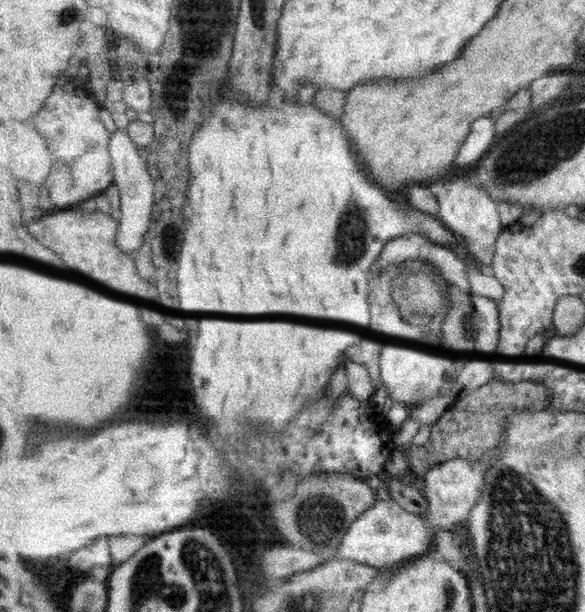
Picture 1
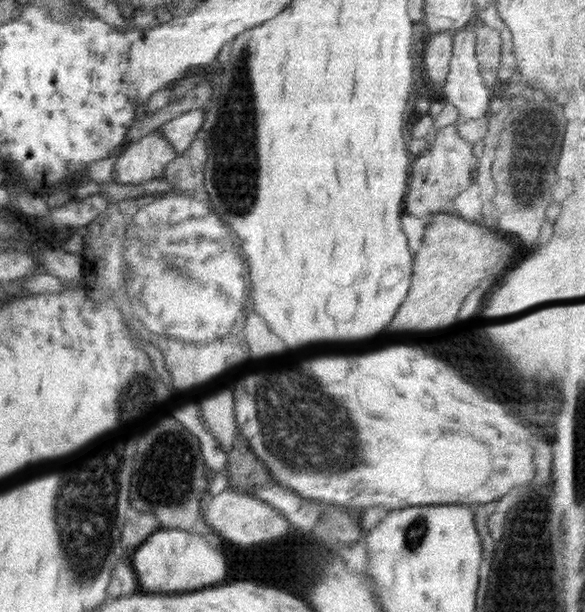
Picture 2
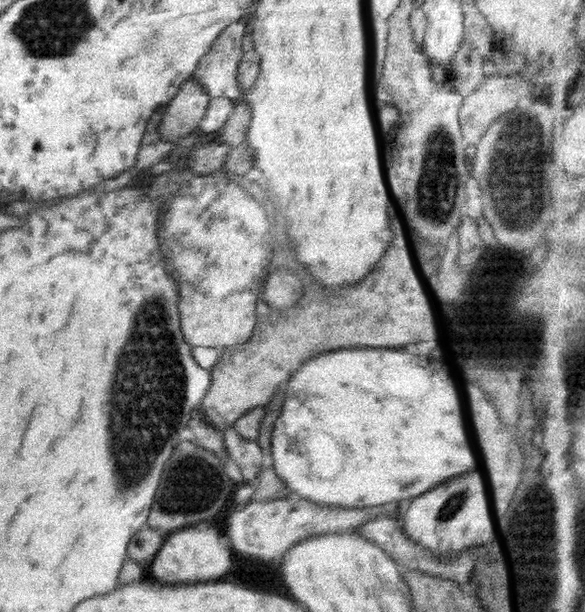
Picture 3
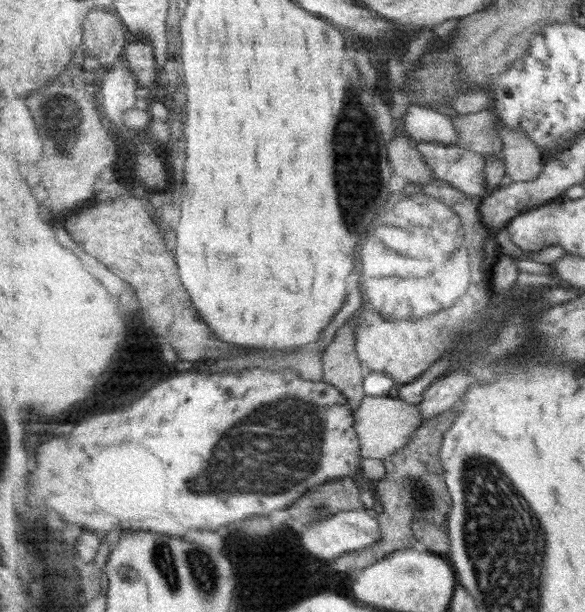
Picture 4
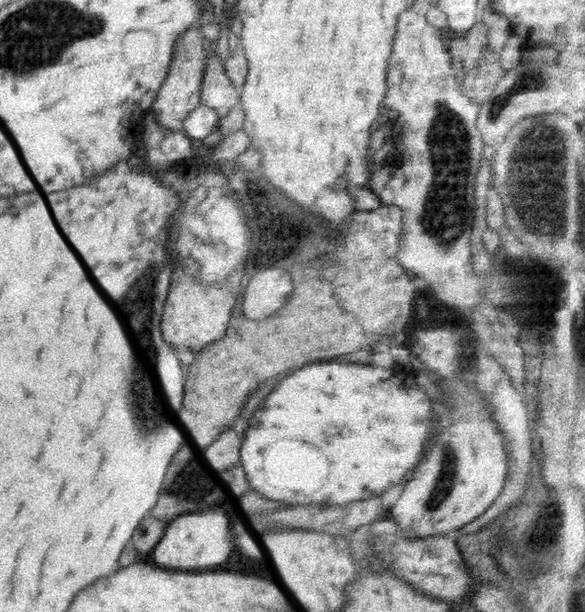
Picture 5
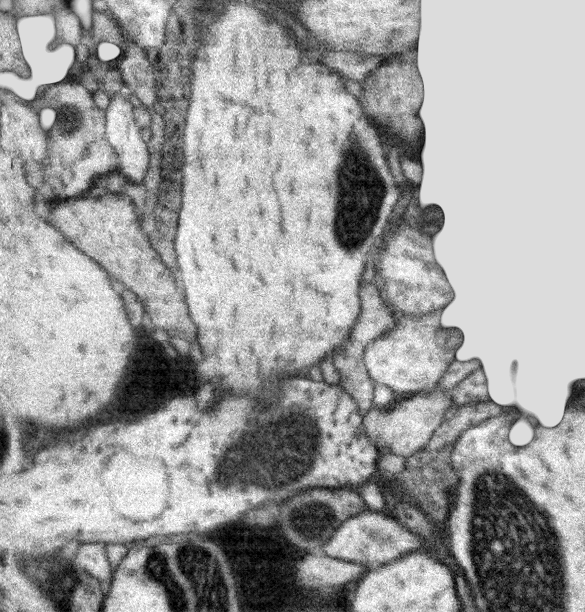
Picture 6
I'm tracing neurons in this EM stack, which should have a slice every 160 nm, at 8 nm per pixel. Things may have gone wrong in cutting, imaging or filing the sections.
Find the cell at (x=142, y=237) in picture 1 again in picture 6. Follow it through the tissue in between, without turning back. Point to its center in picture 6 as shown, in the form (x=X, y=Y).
(x=134, y=154)

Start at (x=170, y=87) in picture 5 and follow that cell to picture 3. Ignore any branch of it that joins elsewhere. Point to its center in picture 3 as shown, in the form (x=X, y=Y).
(x=182, y=113)

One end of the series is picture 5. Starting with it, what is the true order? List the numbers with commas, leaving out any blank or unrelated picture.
5, 3, 2, 4, 6, 1

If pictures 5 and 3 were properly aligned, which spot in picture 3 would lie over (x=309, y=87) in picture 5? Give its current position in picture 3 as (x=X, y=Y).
(x=333, y=80)

